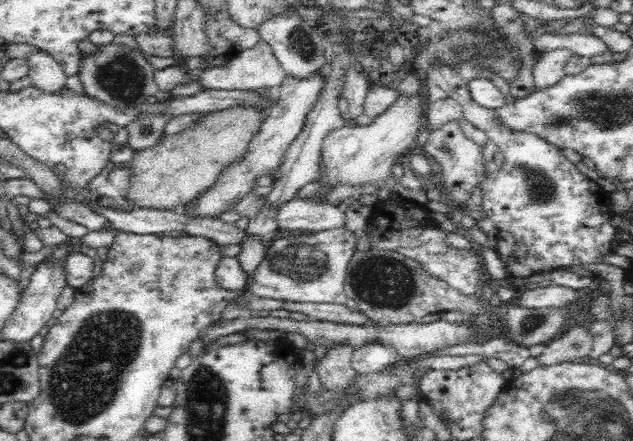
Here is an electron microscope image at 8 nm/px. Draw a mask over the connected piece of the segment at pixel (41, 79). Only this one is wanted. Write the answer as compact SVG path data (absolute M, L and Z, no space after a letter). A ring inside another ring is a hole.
M43 49L31 52L26 58L32 83L46 93L56 93L66 85L66 74L52 55Z

